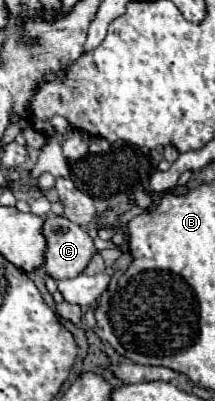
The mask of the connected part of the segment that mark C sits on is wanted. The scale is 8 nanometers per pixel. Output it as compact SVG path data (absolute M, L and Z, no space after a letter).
M50 216L44 224L48 250L46 264L40 268L54 280L78 276L96 254L92 236L62 216Z

